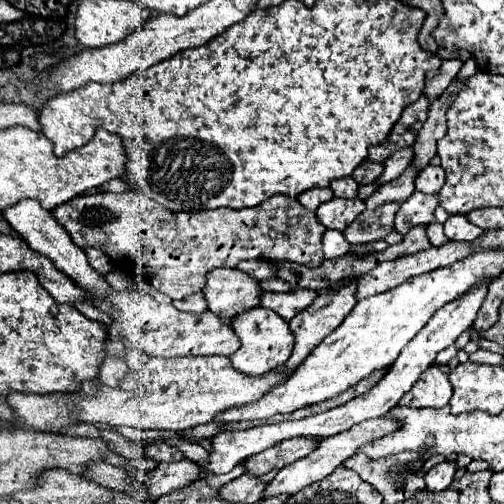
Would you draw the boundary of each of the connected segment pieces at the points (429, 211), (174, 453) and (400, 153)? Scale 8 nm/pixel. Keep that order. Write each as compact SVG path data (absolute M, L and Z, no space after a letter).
M415 190L411 198L407 198L399 212L395 214L395 230L399 234L405 234L411 230L413 224L431 224L435 222L433 212L439 206L439 196L437 194L423 194Z
M153 442L145 448L145 456L155 460L155 462L171 462L171 460L181 460L183 454L175 448L175 446L169 446L169 444L163 444L163 442Z
M411 146L401 148L401 150L397 150L395 154L391 154L391 156L383 162L385 170L383 170L381 178L377 180L377 184L385 184L385 182L391 182L391 180L395 180L397 176L401 176L403 170L409 166L411 158L413 158L413 148L411 148Z

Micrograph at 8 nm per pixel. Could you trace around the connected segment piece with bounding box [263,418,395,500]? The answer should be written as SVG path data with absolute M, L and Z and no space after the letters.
M375 418L375 420L365 420L345 432L339 432L331 438L325 438L321 442L321 446L317 446L311 454L307 454L305 458L299 458L297 462L281 468L277 472L277 476L267 484L265 488L265 494L263 494L263 500L265 498L275 498L275 496L283 496L283 494L295 494L299 492L301 488L317 482L317 480L323 480L327 474L331 474L337 466L341 466L349 456L353 456L357 452L357 448L363 444L363 442L371 442L375 438L381 438L385 434L391 434L391 430L395 430L395 422L391 422L391 418Z

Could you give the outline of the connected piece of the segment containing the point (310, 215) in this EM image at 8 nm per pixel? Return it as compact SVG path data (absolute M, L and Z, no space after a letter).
M133 190L123 194L97 192L91 196L73 198L71 202L57 206L53 210L53 218L69 232L71 240L79 248L93 246L107 252L113 260L133 260L135 266L145 272L149 284L173 300L181 300L199 292L203 288L207 270L219 266L235 268L241 260L289 260L305 266L319 266L325 260L321 250L321 236L325 226L315 218L315 212L307 210L297 198L283 194L271 196L267 202L243 210L215 208L203 212L167 212L157 202L151 202L151 198Z

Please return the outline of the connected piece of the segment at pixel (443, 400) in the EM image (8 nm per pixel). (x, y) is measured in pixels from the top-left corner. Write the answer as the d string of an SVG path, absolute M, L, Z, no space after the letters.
M431 364L399 404L409 408L443 408L449 404L451 396L453 386L449 376L437 364Z

